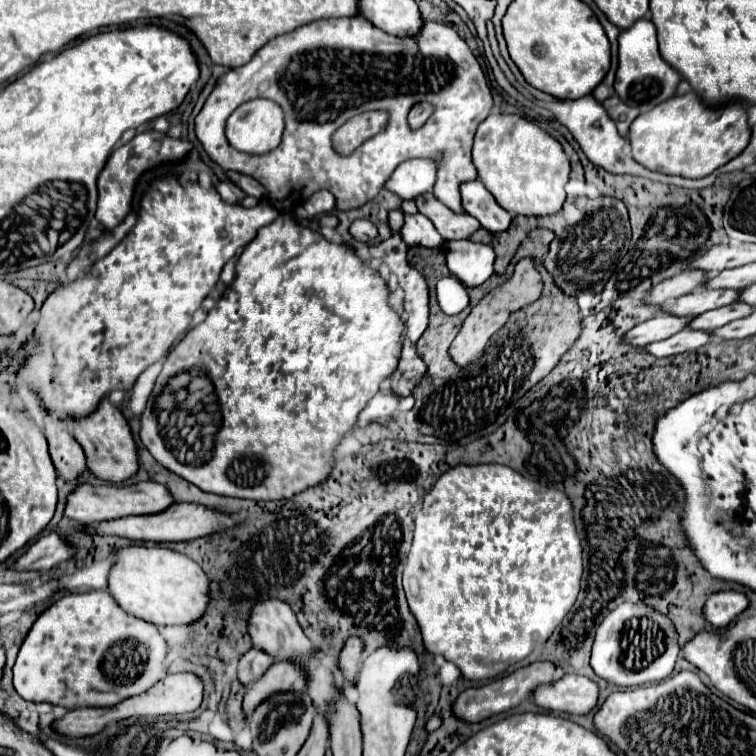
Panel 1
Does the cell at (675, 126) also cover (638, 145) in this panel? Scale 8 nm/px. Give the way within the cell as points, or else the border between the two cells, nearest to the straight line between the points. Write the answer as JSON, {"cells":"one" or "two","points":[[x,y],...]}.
{"cells":"one","points":[[658,136]]}

